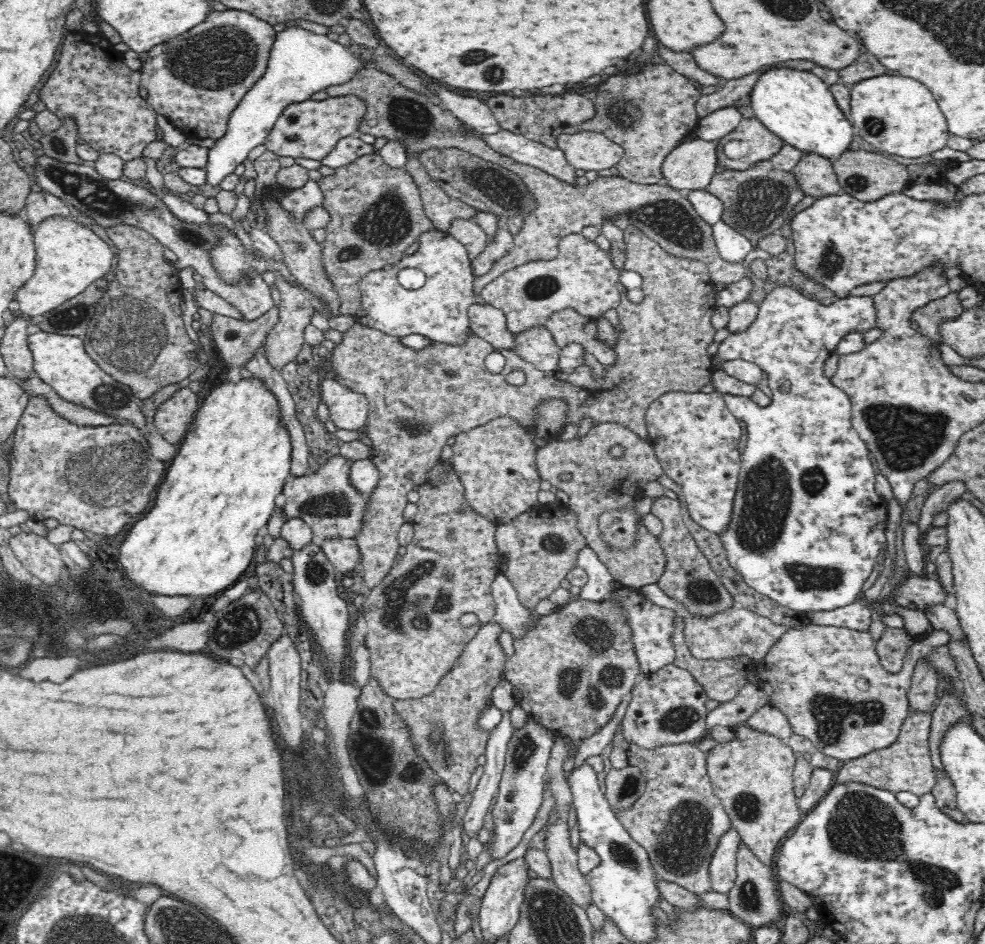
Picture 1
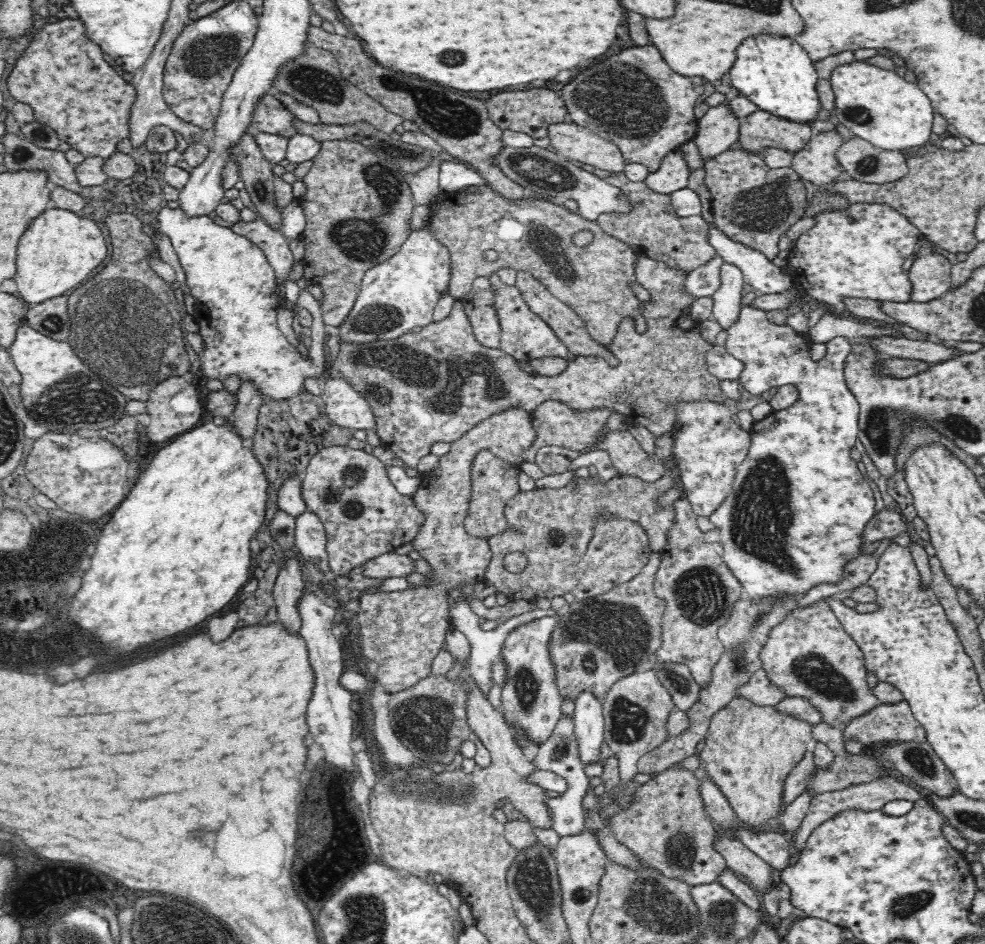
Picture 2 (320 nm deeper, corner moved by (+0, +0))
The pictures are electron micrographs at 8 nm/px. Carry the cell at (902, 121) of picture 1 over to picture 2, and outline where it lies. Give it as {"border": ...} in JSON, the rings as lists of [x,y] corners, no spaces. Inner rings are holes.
{"border":[[[850,60],[838,64],[830,74],[830,84],[834,91],[834,114],[851,134],[868,140],[884,150],[904,150],[912,146],[923,147],[935,139],[932,130],[935,116],[930,99],[920,90],[917,83],[904,80],[898,73],[887,71],[870,64],[867,60]]]}

